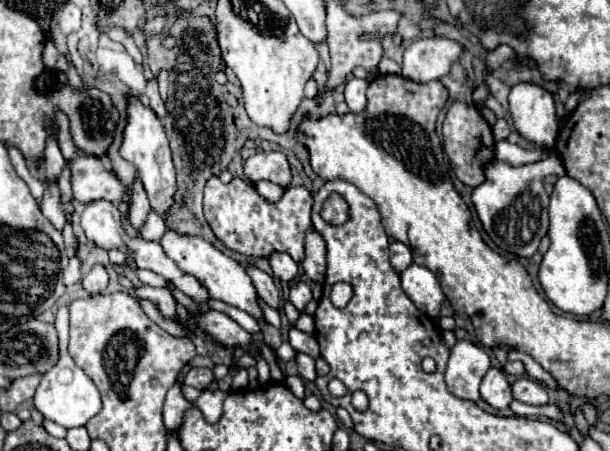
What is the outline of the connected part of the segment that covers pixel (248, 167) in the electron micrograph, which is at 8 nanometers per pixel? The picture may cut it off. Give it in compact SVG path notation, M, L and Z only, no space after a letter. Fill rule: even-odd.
M257 151L249 159L245 159L243 175L247 179L251 179L253 183L267 179L267 181L275 181L283 187L287 187L289 181L291 181L289 163L287 163L287 159L281 151L267 151L267 153Z

